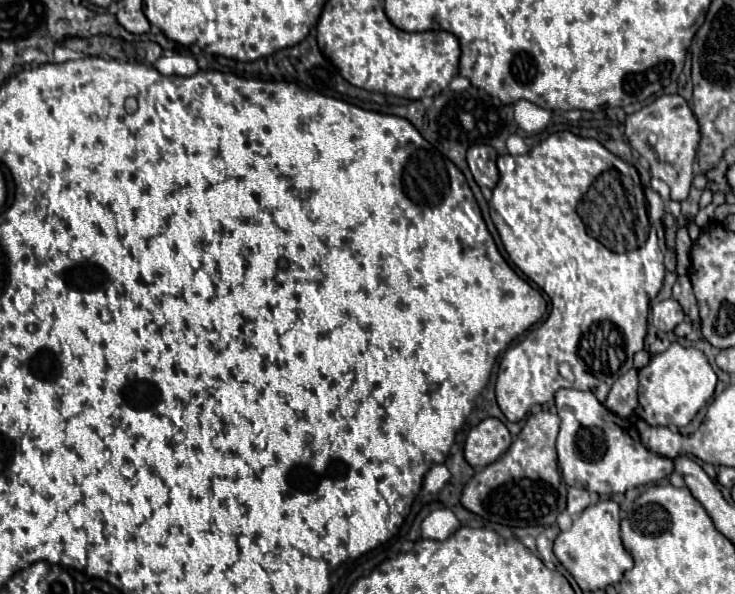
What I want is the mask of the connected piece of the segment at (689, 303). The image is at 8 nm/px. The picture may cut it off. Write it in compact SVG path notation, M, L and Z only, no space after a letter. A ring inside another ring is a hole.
M679 276L675 286L673 286L673 298L681 304L685 318L689 322L697 322L699 320L699 310L697 310L697 300L693 296L693 288L691 288L691 280L689 276Z

